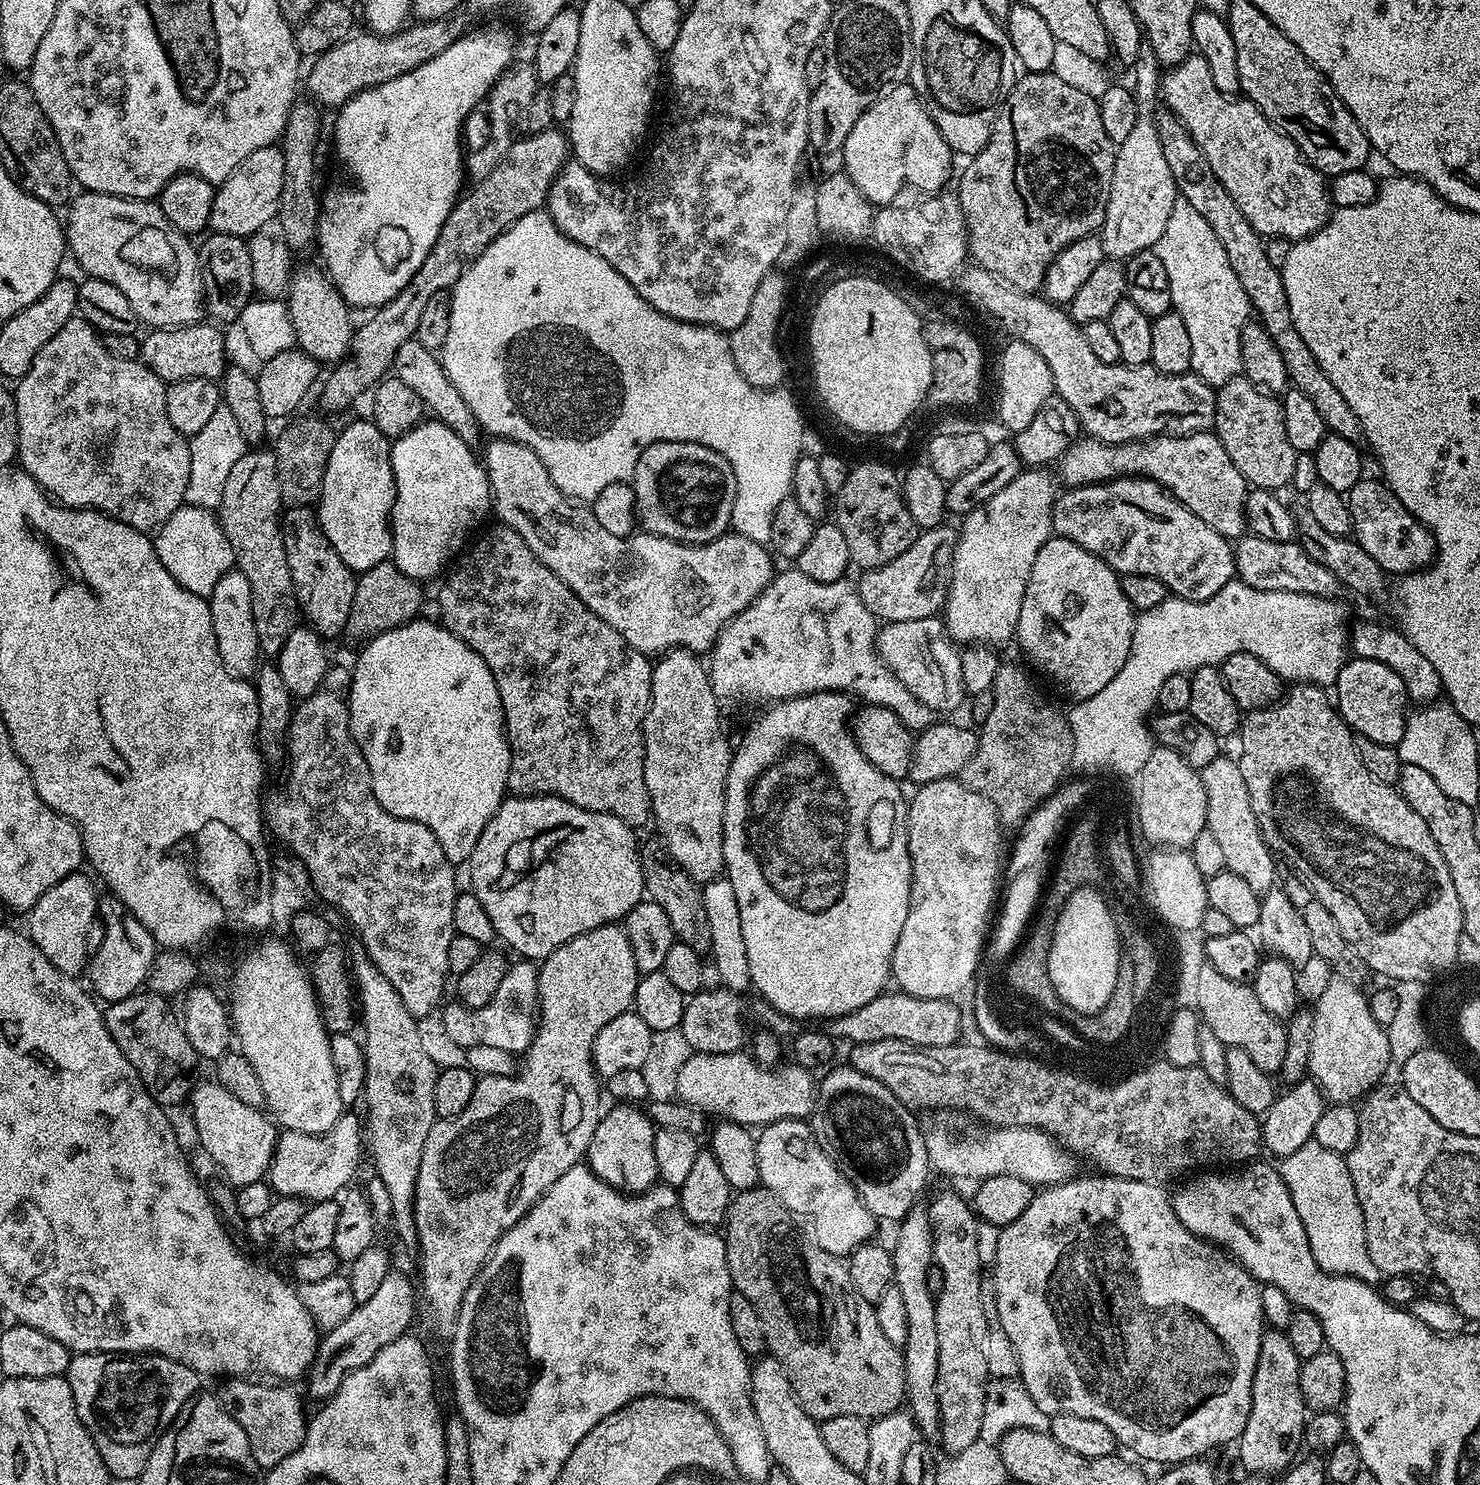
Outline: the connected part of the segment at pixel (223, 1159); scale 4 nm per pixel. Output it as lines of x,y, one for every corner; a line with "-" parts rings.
217,1082
197,1083
192,1090
191,1104
196,1136
204,1152
224,1171
232,1186
264,1180
268,1167
272,1165
272,1155
276,1152
277,1125
261,1109
238,1102

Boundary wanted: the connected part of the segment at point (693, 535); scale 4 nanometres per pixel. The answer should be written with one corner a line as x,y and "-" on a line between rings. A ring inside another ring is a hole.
663,440
642,450
632,471
636,515
641,529
683,544
708,544
729,531
736,497
736,475
714,450
694,442

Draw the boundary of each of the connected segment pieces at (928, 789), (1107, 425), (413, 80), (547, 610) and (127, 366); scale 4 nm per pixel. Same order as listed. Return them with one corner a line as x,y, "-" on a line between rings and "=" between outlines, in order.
959,779
935,780
929,784
921,784
915,789
916,793
911,793
908,806
908,853
912,863
912,893
910,894
910,906
906,914
906,922
902,925
902,934
898,938
898,946
894,946
892,955
891,979
896,980
895,987
899,991
917,996
918,998
938,998
939,1000
952,1000
963,990
964,987
973,983
982,962
982,953
986,947
986,937
990,932
990,920
988,915
992,912
992,903
997,903
998,892
996,896
996,887
1000,884
1000,868
1002,872
1002,860
1000,864
1000,815
996,813
994,802
974,790
970,790
968,785
=
968,266
959,273
958,281
960,280
960,290
967,296
967,303
977,313
989,312
1002,327
1009,333
1007,334
1011,339
1021,340
1026,342
1026,346
1034,346
1034,350
1038,350
1038,354
1042,354
1042,358
1046,358
1046,366
1050,366
1050,374
1052,375
1052,386
1055,395
1061,396
1066,402
1066,406
1070,406
1070,410
1074,410
1076,420
1081,426
1081,429
1091,439
1100,440
1104,444
1129,444
1131,440
1147,440
1149,436
1189,436
1195,432
1207,432
1216,423
1216,388
1211,384
1207,384
1201,376
1193,374
1191,371
1183,372
1182,374
1166,374
1162,370
1158,370
1151,362
1147,364
1111,364
1110,362
1102,362
1090,350
1090,345
1086,342
1086,334
1081,325
1075,324
1072,321
1072,315
1065,310
1061,305
1052,303
1051,300
1045,298
1043,295
1034,292
1023,292
1014,286
1010,286
1010,282
1006,282
1006,278
998,278
998,274
994,274
990,270
981,268
979,266
=
488,28
485,32
476,32
465,34
452,43
438,58
430,58
422,66
402,74
398,78
390,78
388,82
382,82
373,88
367,88
359,92
357,96
351,96
345,104
340,105
336,116
336,156
344,163
346,171
352,175
352,180
356,184
340,184
337,188
332,188
328,193
320,196
320,217
316,227
316,244
320,248
320,256
323,267
326,269
326,275
331,280
332,285
340,291
340,297
346,301
353,309
368,308
375,310
381,304
385,304
390,298
397,296
403,288
418,274
418,266
426,262
426,254
434,246
446,218
452,212
466,181
466,160
462,155
460,157
460,127
464,124
464,119
472,112
472,107
476,103
483,101
488,92
496,84
496,79
514,63
512,56
512,36
504,28
=
495,527
490,529
468,553
465,551
455,561
456,569
454,564
451,571
443,577
444,585
440,588
438,599
440,620
444,627
449,628
459,640
466,642
470,650
479,654
482,662
486,662
490,674
494,674
494,682
498,686
498,694
504,707
508,749
512,752
512,765
508,771
508,792
514,796
557,796
591,812
614,814
614,818
622,818
622,822
626,822
634,830
640,830
644,823
649,823
652,815
652,801
648,798
644,777
644,719
650,706
653,661
638,650
634,650
634,646
630,646
630,642
626,642
626,638
622,638
622,634
618,634
614,626
606,626
606,622
602,622
598,614
590,611
576,597
574,590
570,590
570,586
566,586
566,582
558,578
558,574
554,574
546,567
534,554
534,550
526,546
526,542
522,542
522,538
513,528
=
77,314
70,317
66,326
62,326
62,330
58,330
58,334
54,334
54,338
50,338
50,342
42,346
42,350
38,350
30,370
26,370
26,374
19,377
17,384
20,385
15,385
14,395
18,414
18,442
16,443
18,464
30,474
30,478
40,483
40,487
56,503
64,505
65,508
92,508
95,512
104,512
143,533
147,533
148,528
159,529
160,525
172,517
174,510
178,510
185,504
184,495
190,479
191,450
189,441
178,430
174,430
174,426
170,426
170,418
166,418
164,381
160,380
158,374
154,374
154,370
147,368
140,360
114,358
114,354
106,350
101,333
86,323
83,316

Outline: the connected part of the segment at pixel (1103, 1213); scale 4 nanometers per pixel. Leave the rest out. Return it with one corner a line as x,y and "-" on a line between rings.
1092,1174
1068,1180
1065,1184
1044,1186
1033,1195
1030,1206
1014,1218
1005,1228
999,1229
996,1240
996,1261
992,1264
990,1279
996,1287
998,1318
1002,1318
1002,1330
1018,1354
1019,1381
1034,1398
1038,1410
1047,1416
1074,1414
1078,1418
1090,1418
1102,1422
1110,1434
1114,1434
1121,1449
1129,1448
1133,1457
1141,1461
1153,1460
1159,1466
1183,1464
1186,1460
1203,1457
1204,1452
1219,1444
1239,1441
1246,1430
1246,1418
1250,1418
1250,1394
1254,1382
1254,1370
1258,1366
1258,1354
1266,1331
1262,1314
1261,1285
1223,1248
1195,1236
1174,1214
1172,1197
1161,1185
1137,1180
1124,1180
1121,1176

